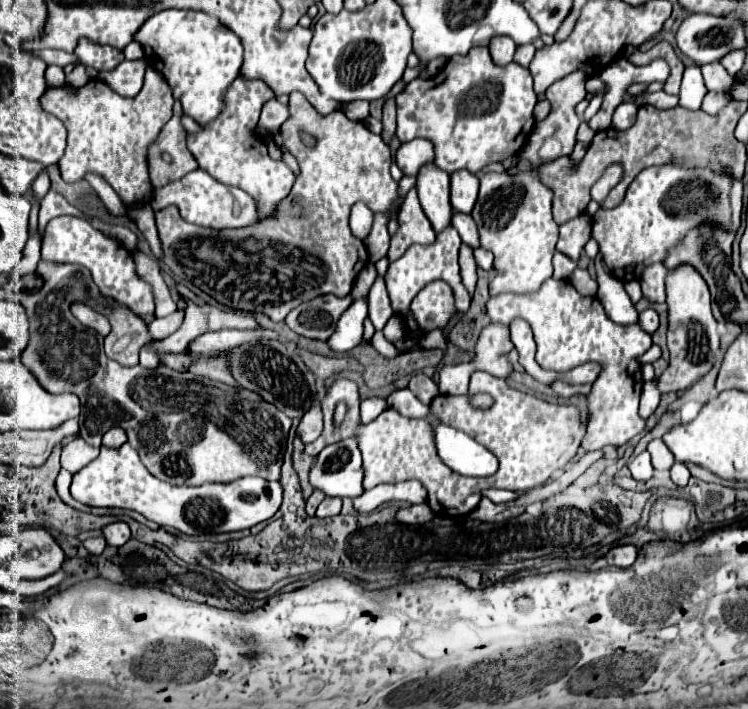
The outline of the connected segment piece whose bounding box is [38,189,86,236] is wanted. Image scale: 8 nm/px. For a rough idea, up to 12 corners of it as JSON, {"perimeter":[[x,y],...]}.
{"perimeter":[[50,189],[40,202],[38,228],[44,235],[55,215],[85,213]]}

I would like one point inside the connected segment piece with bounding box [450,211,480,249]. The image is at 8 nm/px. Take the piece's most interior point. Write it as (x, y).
(464, 224)

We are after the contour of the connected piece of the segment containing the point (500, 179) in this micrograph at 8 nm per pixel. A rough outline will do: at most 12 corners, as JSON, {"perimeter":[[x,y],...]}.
{"perimeter":[[536,173],[480,175],[491,296],[552,277],[558,225]]}

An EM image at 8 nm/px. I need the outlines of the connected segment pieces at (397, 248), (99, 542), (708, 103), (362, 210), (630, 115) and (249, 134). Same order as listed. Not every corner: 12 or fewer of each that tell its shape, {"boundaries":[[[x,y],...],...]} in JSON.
{"boundaries":[[[414,189],[398,211],[398,231],[392,235],[388,259],[396,261],[412,243],[432,243]],[[104,537],[84,541],[88,553],[100,555],[106,547]],[[706,93],[700,109],[718,113],[730,99],[730,93]],[[363,202],[350,209],[350,229],[366,239],[374,213]],[[630,101],[620,103],[612,115],[618,131],[632,127],[638,107]],[[240,75],[186,147],[202,171],[276,215],[294,185],[256,133],[274,91]]]}

